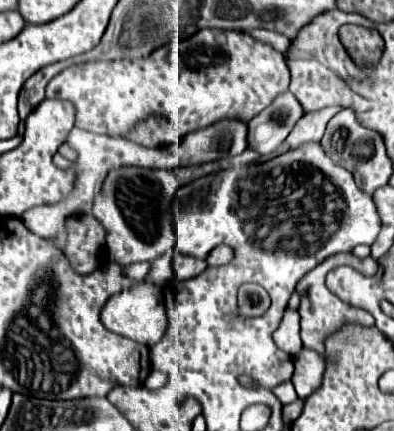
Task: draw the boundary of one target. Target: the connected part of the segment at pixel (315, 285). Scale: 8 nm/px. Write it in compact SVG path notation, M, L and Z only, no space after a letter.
M335 254L333 258L327 258L325 262L321 262L321 266L313 268L299 284L297 284L297 290L301 292L301 306L299 306L299 314L301 314L301 340L303 340L303 348L309 348L309 350L315 350L317 354L325 356L325 338L329 334L333 334L335 330L339 330L345 322L359 322L363 326L373 326L373 316L363 310L363 308L357 308L357 306L351 306L343 300L339 300L327 286L325 286L325 276L337 268L337 266L353 266L355 270L359 270L361 274L375 274L377 272L377 262L367 256L367 258L355 258L353 254Z

